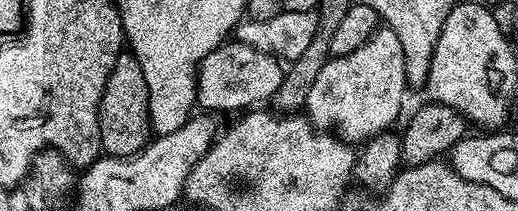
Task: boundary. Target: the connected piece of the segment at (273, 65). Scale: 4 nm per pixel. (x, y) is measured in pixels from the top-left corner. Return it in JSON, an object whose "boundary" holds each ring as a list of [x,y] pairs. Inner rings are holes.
{"boundary":[[[235,39],[222,42],[198,63],[195,77],[197,106],[212,113],[221,113],[241,112],[267,104],[273,100],[285,75],[285,68],[278,64],[279,58],[271,53],[262,52]]]}

